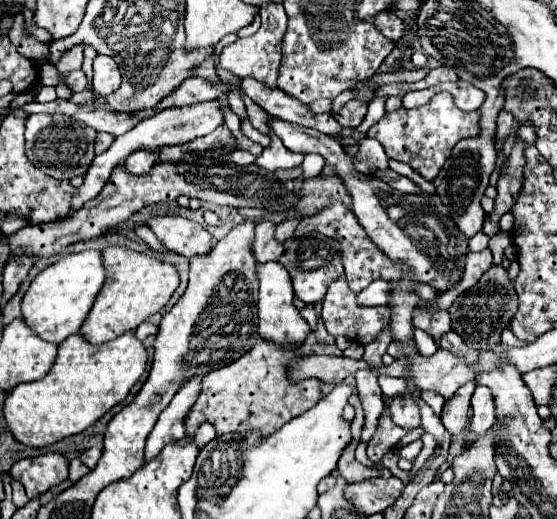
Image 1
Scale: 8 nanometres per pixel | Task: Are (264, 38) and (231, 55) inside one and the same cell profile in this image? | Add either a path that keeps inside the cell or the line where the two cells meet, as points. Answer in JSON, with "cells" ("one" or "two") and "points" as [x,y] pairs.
{"cells":"one","points":[[251,56]]}

